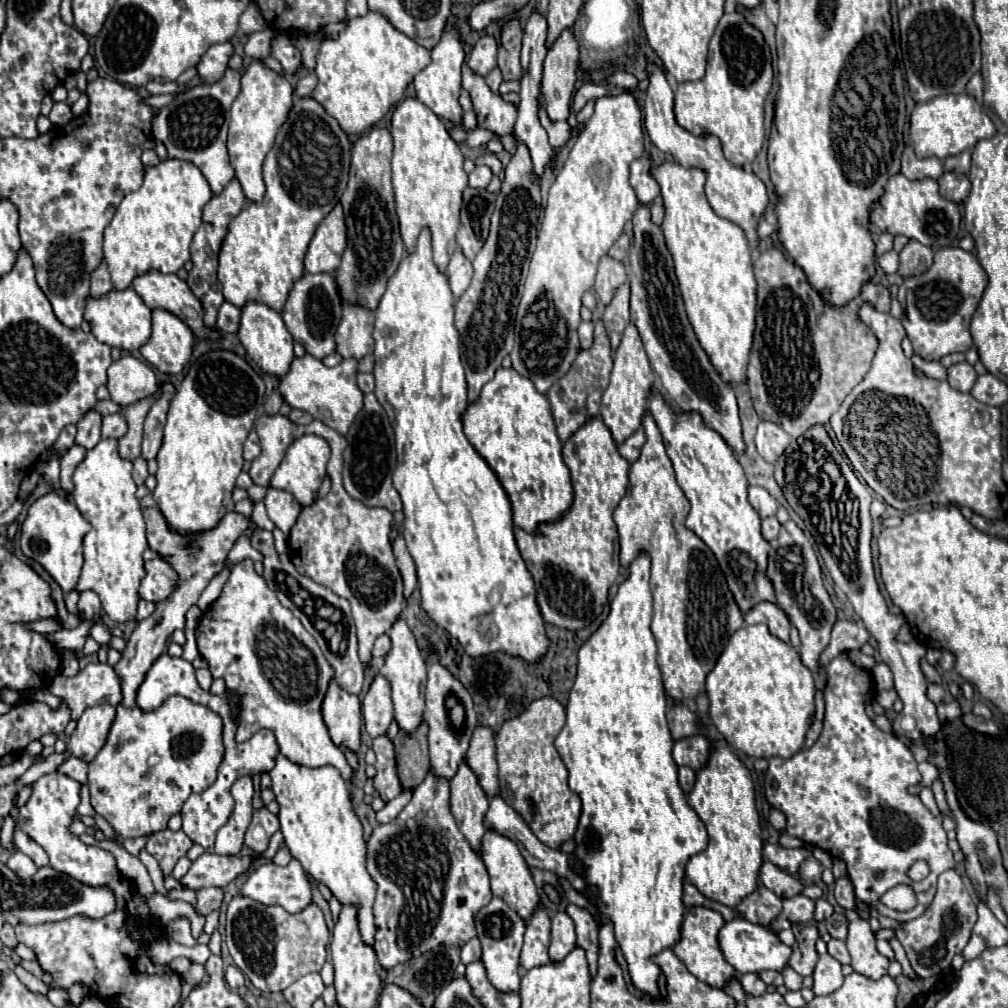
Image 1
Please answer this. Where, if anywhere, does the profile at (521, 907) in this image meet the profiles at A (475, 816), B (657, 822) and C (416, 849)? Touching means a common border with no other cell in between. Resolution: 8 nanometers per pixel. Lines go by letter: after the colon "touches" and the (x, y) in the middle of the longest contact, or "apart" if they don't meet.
A: touches (482, 843)
B: touches (513, 843)
C: touches (487, 873)

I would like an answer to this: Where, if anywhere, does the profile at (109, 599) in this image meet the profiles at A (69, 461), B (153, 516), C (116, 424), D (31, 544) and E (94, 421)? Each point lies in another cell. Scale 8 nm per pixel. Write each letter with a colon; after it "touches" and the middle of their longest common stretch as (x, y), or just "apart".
A: touches (75, 470)
B: touches (144, 527)
C: touches (110, 437)
D: touches (82, 541)
E: touches (94, 445)

